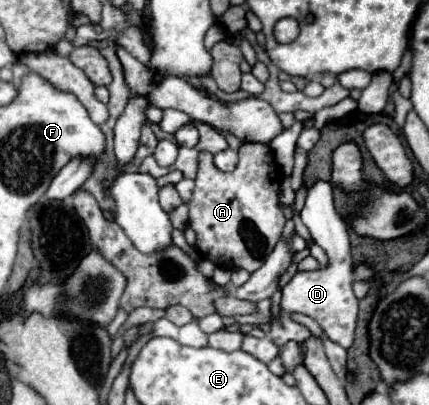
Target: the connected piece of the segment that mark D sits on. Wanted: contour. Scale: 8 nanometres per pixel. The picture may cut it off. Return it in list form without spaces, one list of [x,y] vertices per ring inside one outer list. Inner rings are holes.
[[[317,181],[307,191],[307,201],[301,211],[301,219],[311,231],[313,241],[323,247],[323,251],[329,257],[329,267],[315,271],[298,271],[295,277],[283,287],[283,299],[281,309],[301,309],[301,313],[309,317],[317,317],[317,323],[323,327],[327,337],[345,349],[353,345],[355,337],[355,325],[357,325],[357,313],[359,303],[353,295],[351,283],[353,279],[353,261],[351,261],[351,247],[349,247],[349,233],[343,223],[343,219],[337,215],[333,207],[333,193],[331,185],[325,181]]]

